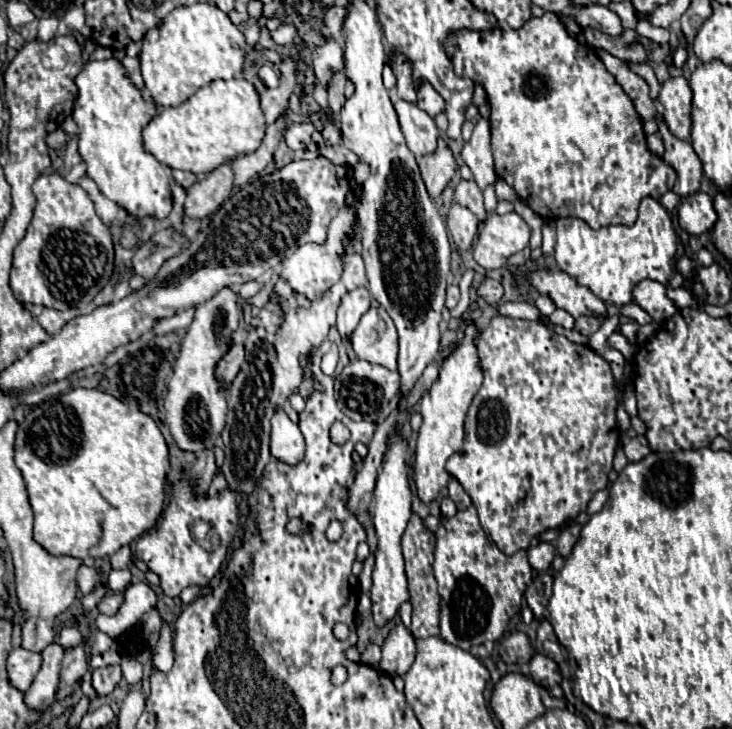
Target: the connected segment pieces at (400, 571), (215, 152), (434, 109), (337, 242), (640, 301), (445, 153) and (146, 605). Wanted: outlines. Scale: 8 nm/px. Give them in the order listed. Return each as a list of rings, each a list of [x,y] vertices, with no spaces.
[[[396,434],[390,438],[388,452],[384,454],[384,468],[376,478],[376,488],[374,488],[374,526],[378,534],[378,550],[376,550],[376,566],[372,572],[372,616],[374,624],[382,628],[386,622],[390,622],[400,606],[410,600],[408,594],[408,582],[406,582],[406,572],[404,572],[404,558],[400,552],[400,538],[406,530],[408,518],[412,516],[410,510],[410,488],[408,488],[408,446],[406,440]]]
[[[244,78],[214,80],[176,108],[164,108],[142,130],[144,148],[158,160],[176,170],[208,174],[240,154],[254,152],[266,132],[264,114],[256,88]]]
[[[424,84],[418,90],[418,106],[420,110],[424,110],[428,116],[434,118],[440,112],[444,112],[444,98],[430,84]]]
[[[342,208],[338,212],[338,216],[332,220],[332,224],[328,226],[326,242],[322,242],[322,244],[310,242],[310,244],[298,246],[298,250],[292,256],[284,258],[280,278],[278,278],[276,286],[274,286],[276,296],[284,298],[290,292],[300,292],[300,294],[304,294],[308,298],[318,298],[332,284],[336,284],[340,280],[340,274],[342,274],[342,240],[344,240],[344,236],[352,234],[354,220],[356,220],[356,212],[352,208]]]
[[[642,280],[640,284],[634,286],[632,294],[634,294],[634,302],[642,310],[646,310],[656,322],[664,322],[672,318],[672,314],[676,312],[674,302],[666,296],[666,286],[660,282]]]
[[[442,138],[438,140],[438,150],[434,154],[422,156],[418,160],[418,166],[420,166],[422,180],[432,200],[436,200],[442,194],[442,190],[448,186],[448,182],[452,180],[457,169],[454,154]]]
[[[146,582],[132,584],[124,592],[124,604],[118,610],[118,614],[116,616],[98,614],[90,628],[98,630],[98,632],[106,632],[108,636],[116,638],[122,632],[126,632],[128,628],[136,626],[138,620],[154,606],[156,606],[156,594],[152,592],[152,588]]]

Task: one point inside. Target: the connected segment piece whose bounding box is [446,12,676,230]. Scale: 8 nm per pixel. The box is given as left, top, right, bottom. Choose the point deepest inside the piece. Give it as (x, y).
(564, 134)

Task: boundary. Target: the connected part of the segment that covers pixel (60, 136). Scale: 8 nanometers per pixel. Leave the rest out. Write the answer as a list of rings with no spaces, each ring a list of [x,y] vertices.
[[[58,128],[56,132],[52,132],[52,134],[46,138],[46,144],[48,144],[50,148],[54,148],[54,150],[60,150],[60,148],[66,144],[66,134],[64,134],[64,130]]]

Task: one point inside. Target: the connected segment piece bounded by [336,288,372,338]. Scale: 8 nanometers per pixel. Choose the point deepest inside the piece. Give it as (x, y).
(356, 302)

